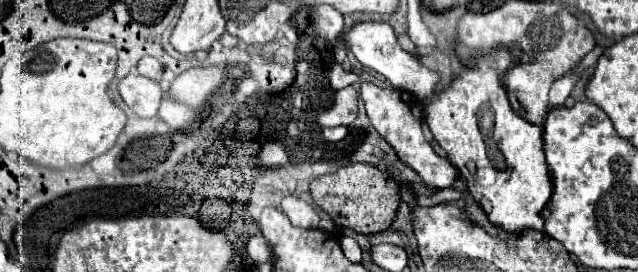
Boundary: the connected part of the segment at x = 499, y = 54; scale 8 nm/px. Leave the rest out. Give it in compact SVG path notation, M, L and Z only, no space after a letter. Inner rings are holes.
M501 48L487 54L487 58L475 60L475 66L461 72L461 76L457 76L447 90L437 94L433 102L425 102L425 120L435 140L447 152L449 162L465 178L469 194L485 210L491 224L519 236L529 228L539 232L545 230L545 218L541 212L553 194L553 182L543 154L541 126L529 124L513 112L501 84L503 70L511 64L513 56ZM485 114L491 116L489 128L481 122ZM469 162L475 166L491 166L495 170L491 186L481 186L477 182L475 172L467 168Z

